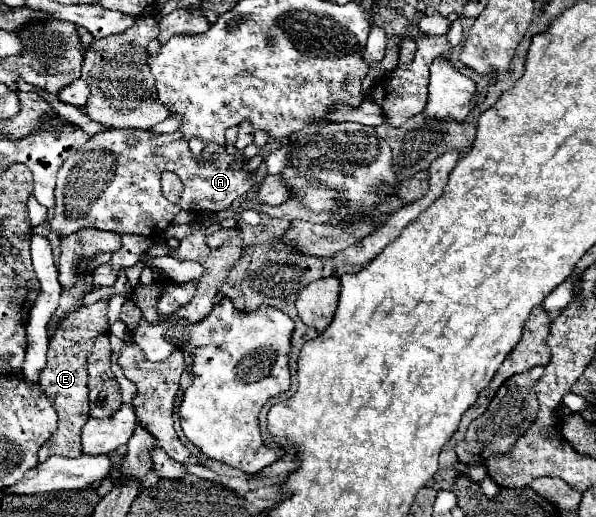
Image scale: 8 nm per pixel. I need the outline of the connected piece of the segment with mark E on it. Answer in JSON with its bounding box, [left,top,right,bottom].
[39,300,109,462]

